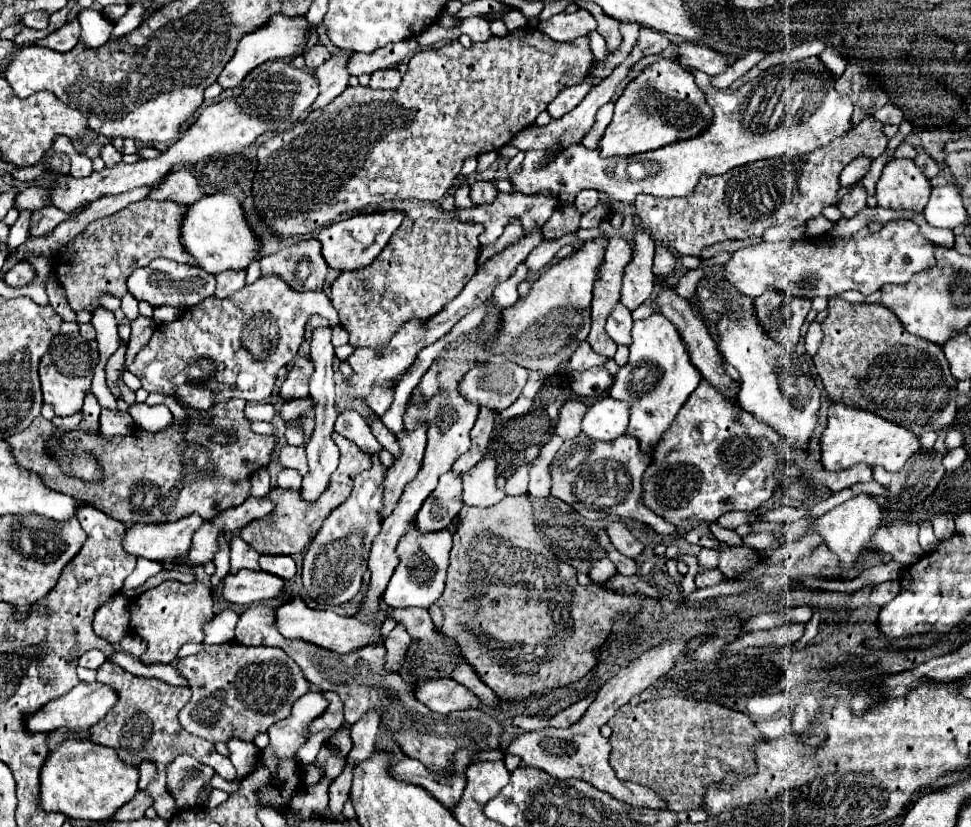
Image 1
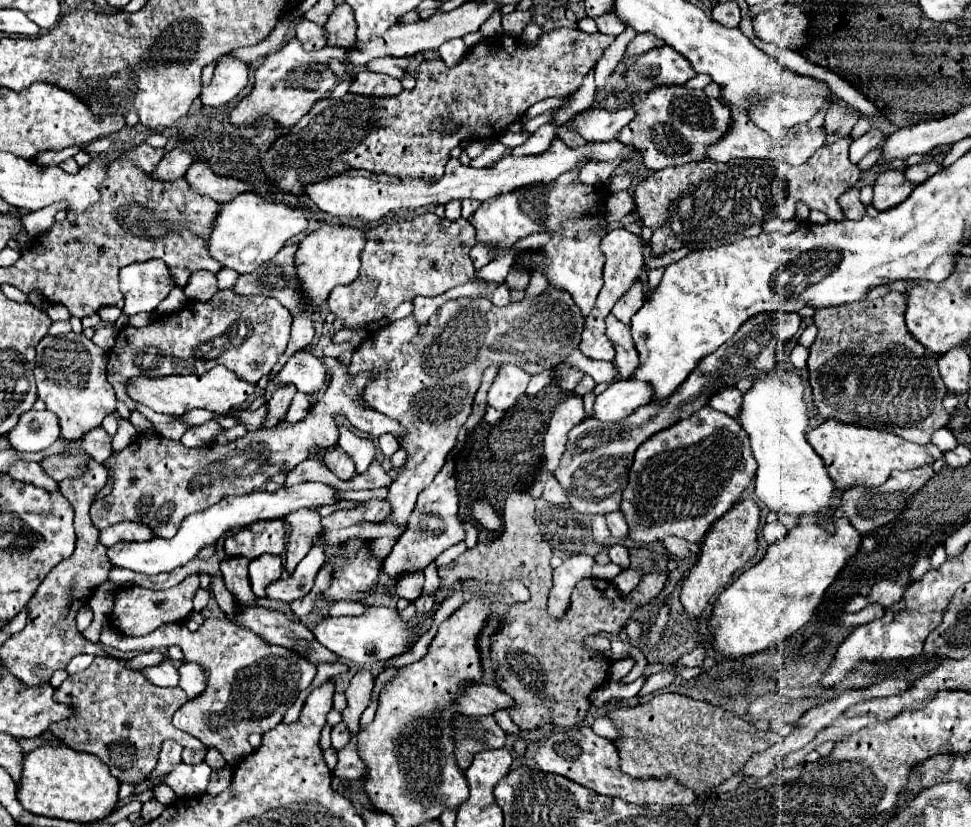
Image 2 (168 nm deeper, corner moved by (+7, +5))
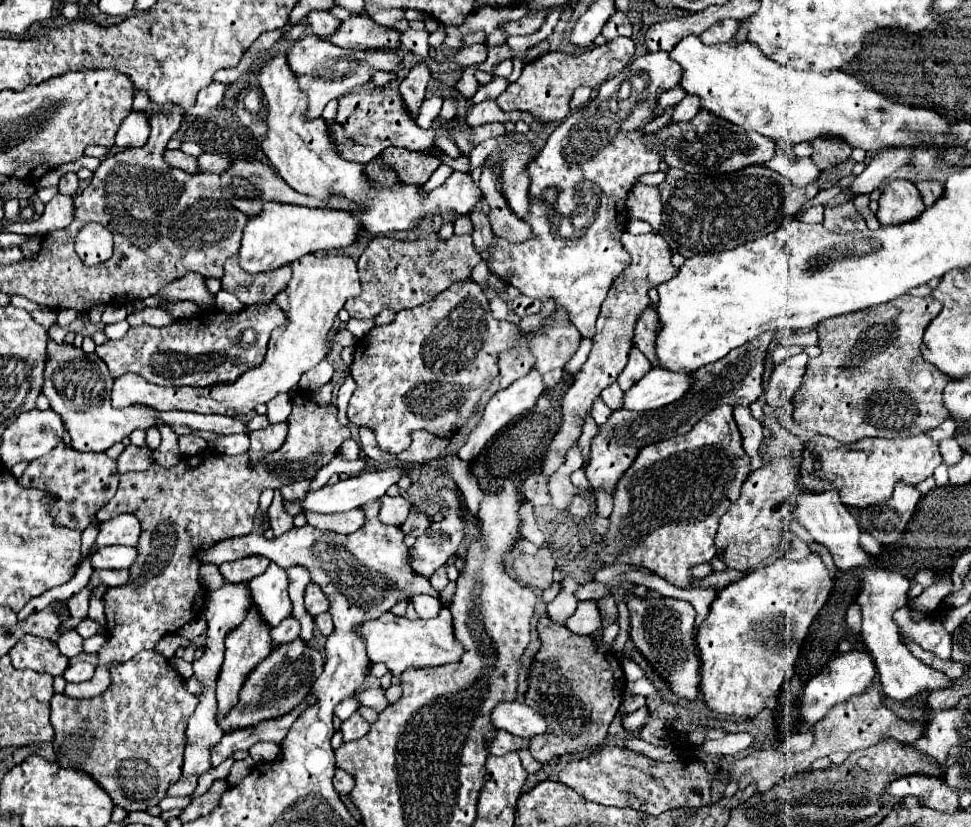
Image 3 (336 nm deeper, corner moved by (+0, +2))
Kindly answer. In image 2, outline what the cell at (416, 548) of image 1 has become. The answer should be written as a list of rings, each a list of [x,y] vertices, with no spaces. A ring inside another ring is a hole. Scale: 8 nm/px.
[[[415,573],[415,575],[403,575],[395,585],[393,585],[393,591],[389,591],[391,595],[395,597],[403,597],[407,601],[415,601],[421,591],[423,591],[423,575],[421,573]]]

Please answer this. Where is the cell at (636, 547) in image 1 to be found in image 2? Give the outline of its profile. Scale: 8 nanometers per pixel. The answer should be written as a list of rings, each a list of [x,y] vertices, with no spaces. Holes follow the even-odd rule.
[[[609,549],[609,559],[617,563],[621,569],[629,569],[629,551],[627,549]]]

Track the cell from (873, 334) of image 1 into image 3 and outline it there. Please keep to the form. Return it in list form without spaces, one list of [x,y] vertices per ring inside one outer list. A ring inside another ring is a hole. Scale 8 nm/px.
[[[904,294],[892,302],[822,320],[816,326],[820,332],[818,346],[822,354],[808,360],[804,384],[794,396],[794,420],[804,430],[832,436],[842,444],[852,444],[866,436],[910,438],[928,434],[930,430],[940,426],[948,418],[948,410],[944,410],[942,404],[942,390],[948,382],[948,376],[936,370],[936,366],[932,366],[930,362],[924,362],[920,354],[924,326],[928,326],[928,322],[938,312],[940,302],[936,302],[936,298],[916,298]]]

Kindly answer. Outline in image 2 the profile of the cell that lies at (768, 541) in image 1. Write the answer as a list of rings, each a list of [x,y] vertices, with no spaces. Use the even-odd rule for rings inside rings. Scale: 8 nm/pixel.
[[[813,517],[809,519],[799,519],[797,527],[787,531],[787,535],[769,545],[765,557],[755,563],[753,567],[745,569],[715,601],[713,605],[713,613],[709,617],[709,633],[711,633],[711,647],[725,655],[725,657],[745,657],[745,655],[755,655],[761,653],[769,647],[775,647],[779,643],[789,641],[805,623],[809,623],[809,619],[813,617],[817,605],[821,603],[827,587],[835,581],[835,577],[839,575],[839,571],[843,569],[845,561],[857,553],[863,537],[859,535],[857,529],[853,529],[853,525],[841,517],[835,517],[835,533],[827,533],[821,525],[817,525],[817,521]]]

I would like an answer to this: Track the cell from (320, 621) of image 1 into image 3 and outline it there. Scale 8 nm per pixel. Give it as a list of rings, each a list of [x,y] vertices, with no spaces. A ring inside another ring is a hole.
[[[442,608],[438,616],[434,618],[416,618],[408,620],[404,616],[396,616],[392,612],[384,612],[376,620],[362,622],[354,628],[356,636],[366,642],[366,652],[368,660],[374,662],[384,662],[388,670],[392,670],[394,676],[404,672],[410,666],[424,668],[424,666],[440,666],[440,664],[450,664],[456,662],[462,654],[458,642],[454,640],[452,634],[452,618],[448,608]]]

